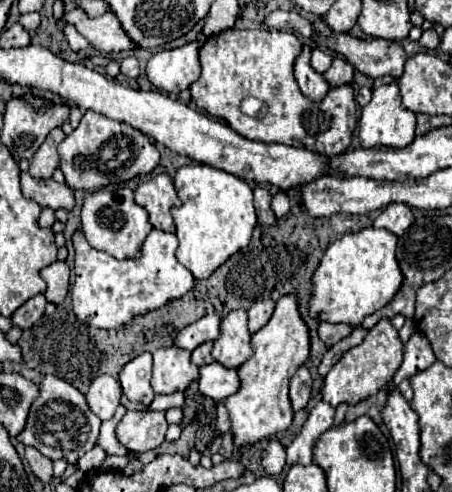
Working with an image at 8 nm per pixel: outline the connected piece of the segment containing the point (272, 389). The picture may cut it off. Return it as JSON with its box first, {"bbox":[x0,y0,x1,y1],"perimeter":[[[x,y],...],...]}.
{"bbox":[225,293,311,447],"perimeter":[[[297,293],[283,295],[277,301],[273,317],[251,337],[251,345],[253,355],[239,367],[241,389],[225,399],[235,447],[249,447],[269,435],[283,433],[291,425],[293,409],[289,401],[289,379],[309,359],[311,347],[309,327],[299,315]]]}

